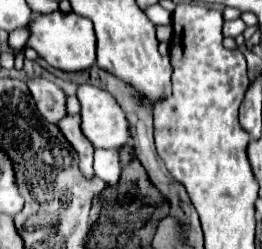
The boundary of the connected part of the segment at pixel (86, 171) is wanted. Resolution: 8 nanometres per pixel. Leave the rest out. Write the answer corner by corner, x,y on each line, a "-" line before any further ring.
66,114
58,124
60,132
64,132
66,140
74,146
74,150
80,156
80,170
84,176
94,176
92,170
92,154
94,154
94,146
88,144
88,138
84,138
82,130
80,130
80,116
76,114

